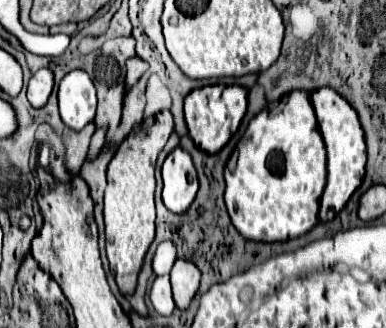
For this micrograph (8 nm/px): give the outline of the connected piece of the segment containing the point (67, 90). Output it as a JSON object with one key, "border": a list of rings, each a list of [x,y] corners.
{"border":[[[72,69],[64,75],[58,89],[60,117],[70,127],[80,131],[94,119],[96,87],[84,69]]]}

